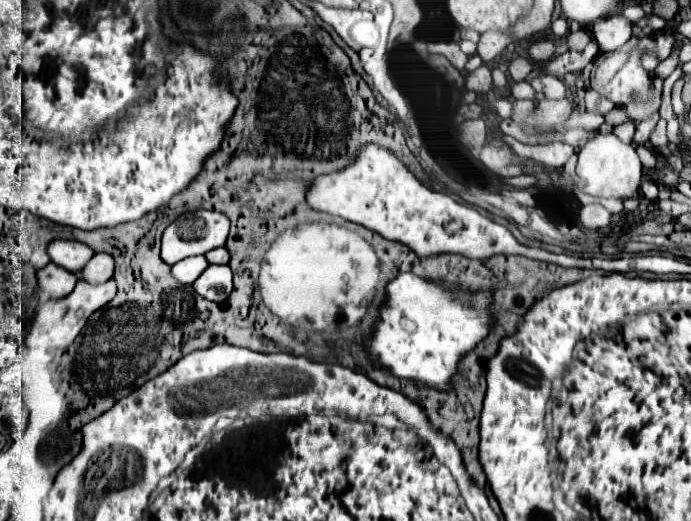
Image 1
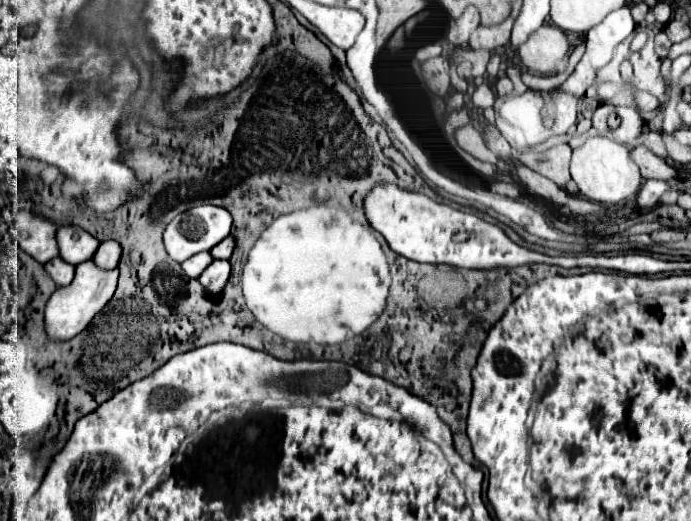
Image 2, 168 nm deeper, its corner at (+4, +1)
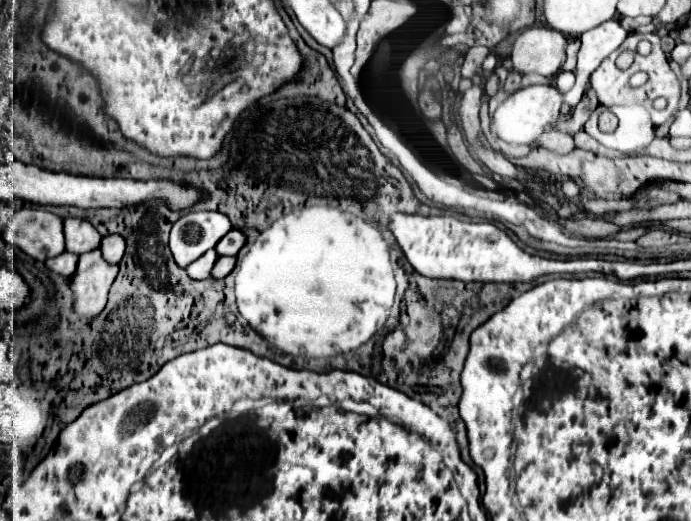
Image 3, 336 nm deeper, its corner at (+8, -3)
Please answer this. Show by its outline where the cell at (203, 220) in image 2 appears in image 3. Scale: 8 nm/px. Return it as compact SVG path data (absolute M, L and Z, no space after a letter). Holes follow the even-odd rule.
M218 211L182 215L170 231L170 251L178 267L186 267L212 249L232 229L228 217Z

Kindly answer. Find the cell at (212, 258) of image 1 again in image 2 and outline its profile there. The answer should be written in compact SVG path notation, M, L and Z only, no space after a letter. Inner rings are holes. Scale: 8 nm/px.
M228 235L228 237L226 237L224 241L220 241L220 245L216 245L216 249L212 249L210 253L212 253L214 259L230 259L234 247L236 247L236 241L234 241L232 235Z

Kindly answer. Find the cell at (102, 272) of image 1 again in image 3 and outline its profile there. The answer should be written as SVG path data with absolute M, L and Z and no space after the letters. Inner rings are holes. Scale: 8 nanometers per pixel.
M108 235L100 243L100 251L104 261L110 261L110 265L118 265L124 255L124 239L120 235Z

